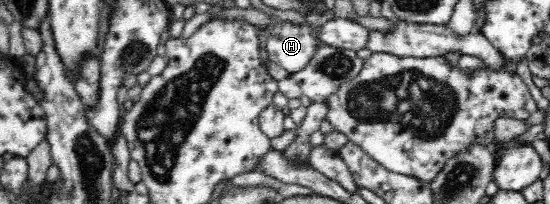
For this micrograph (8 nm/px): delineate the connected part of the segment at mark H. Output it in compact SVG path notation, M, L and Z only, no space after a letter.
M283 22L280 26L274 27L267 39L265 50L269 53L269 60L287 70L289 73L296 73L306 67L314 53L318 43L314 37L315 31L308 25L299 26L291 22Z

